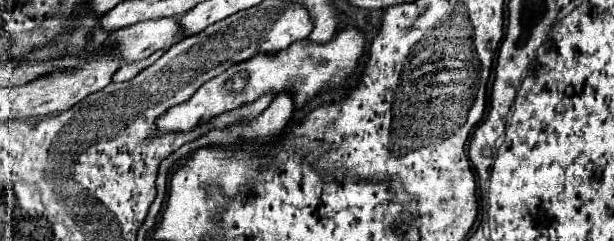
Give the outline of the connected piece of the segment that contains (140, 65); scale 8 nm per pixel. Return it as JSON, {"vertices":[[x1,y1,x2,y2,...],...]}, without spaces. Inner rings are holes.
{"vertices":[[157,50,155,54,151,54,149,58,145,58,143,62,131,62,131,64,123,64,115,74,113,74,113,82,125,82,127,78,133,78,135,74,139,74,139,70,145,70,147,66,155,64,155,60,163,54,163,50]]}

